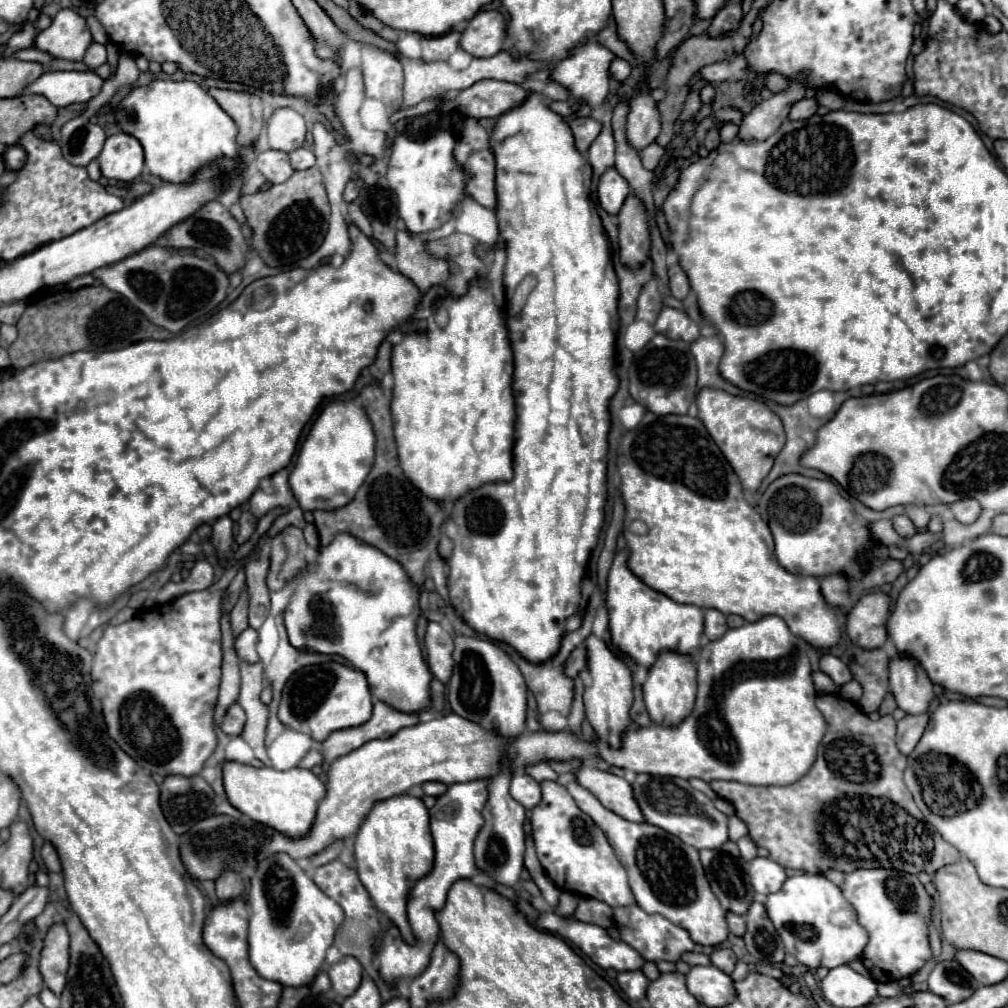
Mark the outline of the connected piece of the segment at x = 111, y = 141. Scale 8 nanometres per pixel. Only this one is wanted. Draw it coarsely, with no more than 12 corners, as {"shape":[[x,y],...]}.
{"shape":[[133,136],[107,138],[97,160],[105,178],[133,182],[143,148]]}

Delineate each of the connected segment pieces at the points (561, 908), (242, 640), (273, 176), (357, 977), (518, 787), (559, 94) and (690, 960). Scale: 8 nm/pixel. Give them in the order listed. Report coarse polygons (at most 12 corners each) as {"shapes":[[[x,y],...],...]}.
{"shapes":[[[561,892],[557,912],[571,916],[579,904],[579,896]],[[245,628],[237,640],[235,650],[241,660],[257,662],[255,640],[257,632]],[[267,150],[257,156],[257,170],[281,184],[295,172],[285,152]],[[353,956],[329,968],[333,992],[347,998],[361,984],[363,968]],[[515,772],[511,796],[531,810],[541,802],[541,786]],[[547,82],[545,96],[549,100],[569,100],[569,90],[561,84]],[[694,952],[683,954],[691,966],[711,963],[709,956]]]}

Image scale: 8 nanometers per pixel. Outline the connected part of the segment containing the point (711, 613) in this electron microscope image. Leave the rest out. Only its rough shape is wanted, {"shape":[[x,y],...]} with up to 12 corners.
{"shape":[[719,610],[705,612],[703,634],[713,642],[727,632]]}

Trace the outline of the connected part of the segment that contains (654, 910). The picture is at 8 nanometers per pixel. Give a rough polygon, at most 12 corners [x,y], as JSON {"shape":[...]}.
{"shape":[[567,790],[605,832],[637,904],[703,946],[727,938],[699,852]]}

